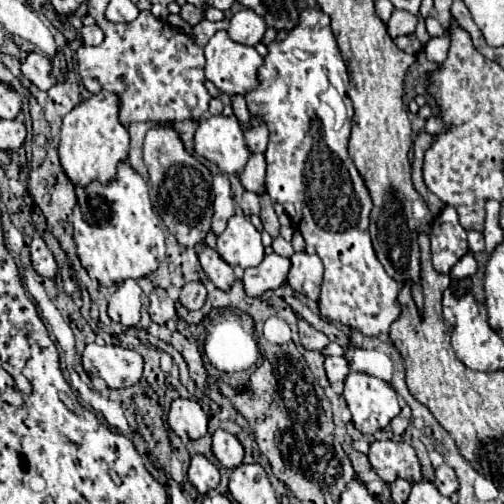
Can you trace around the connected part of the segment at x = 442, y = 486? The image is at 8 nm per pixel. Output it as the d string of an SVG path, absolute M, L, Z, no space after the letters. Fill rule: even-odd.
M443 464L443 466L439 466L439 468L435 470L435 480L433 480L433 484L439 488L439 492L441 492L443 496L451 496L451 494L455 494L455 492L459 490L457 474L455 474L455 470L453 470L451 466L447 466L447 464Z

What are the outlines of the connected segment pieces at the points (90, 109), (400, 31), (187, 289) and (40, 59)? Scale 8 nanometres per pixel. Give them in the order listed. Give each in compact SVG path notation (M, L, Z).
M101 90L91 94L87 100L77 104L65 118L61 126L59 160L65 174L73 184L87 186L91 180L111 180L117 174L117 164L127 158L129 152L129 132L119 122L121 100L115 92Z
M395 10L391 20L389 20L389 24L387 24L389 36L397 38L397 36L415 34L417 22L419 22L419 16L413 16L411 12L405 12L405 10Z
M189 282L189 284L183 286L179 302L185 308L189 308L189 310L199 310L203 306L203 302L205 302L205 296L207 296L205 284L201 284L201 282Z
M29 52L25 62L21 64L23 76L27 76L39 90L49 90L55 84L55 76L51 70L51 60L39 52Z

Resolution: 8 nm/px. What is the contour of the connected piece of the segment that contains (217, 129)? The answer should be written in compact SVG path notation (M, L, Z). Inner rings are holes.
M223 114L199 122L195 132L195 152L215 162L225 174L239 174L251 156L239 120Z

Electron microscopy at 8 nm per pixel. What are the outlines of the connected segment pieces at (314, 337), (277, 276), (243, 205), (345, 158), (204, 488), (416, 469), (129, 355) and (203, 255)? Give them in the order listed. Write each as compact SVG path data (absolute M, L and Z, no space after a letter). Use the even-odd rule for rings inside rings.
M299 320L299 336L305 350L323 350L329 344L329 338L305 320Z
M279 254L265 256L265 260L259 266L245 270L243 274L245 292L249 296L261 296L265 290L279 288L287 280L289 268L291 268L289 258L283 258Z
M245 192L245 194L241 196L239 208L243 210L243 214L245 214L245 216L259 214L259 196L257 196L255 192Z
M305 8L299 16L297 26L287 34L287 38L279 42L273 40L271 44L267 44L267 50L269 52L263 60L263 66L257 72L257 88L245 94L249 112L263 116L269 126L269 146L265 150L267 192L273 202L283 204L285 212L291 216L293 226L303 234L305 250L309 254L317 254L325 264L325 276L319 294L321 316L329 318L331 322L359 328L365 336L389 334L389 326L401 314L401 306L397 302L399 284L385 272L383 264L375 254L369 236L369 212L373 208L373 202L361 174L347 154L351 132L351 118L345 104L347 96L341 96L333 88L329 74L345 76L345 84L349 84L349 78L347 66L331 32L329 16L323 14L319 8Z
M195 454L191 458L187 476L199 494L207 494L209 490L219 486L219 468L211 460L207 460L203 454Z
M375 440L369 450L369 462L387 484L405 478L409 482L421 482L421 466L415 450L401 440Z
M87 344L83 368L91 378L101 378L109 388L127 388L141 380L143 358L129 348Z
M205 242L199 244L199 262L207 274L207 278L217 286L217 288L231 288L235 274L233 268L217 254L217 250L209 248Z

